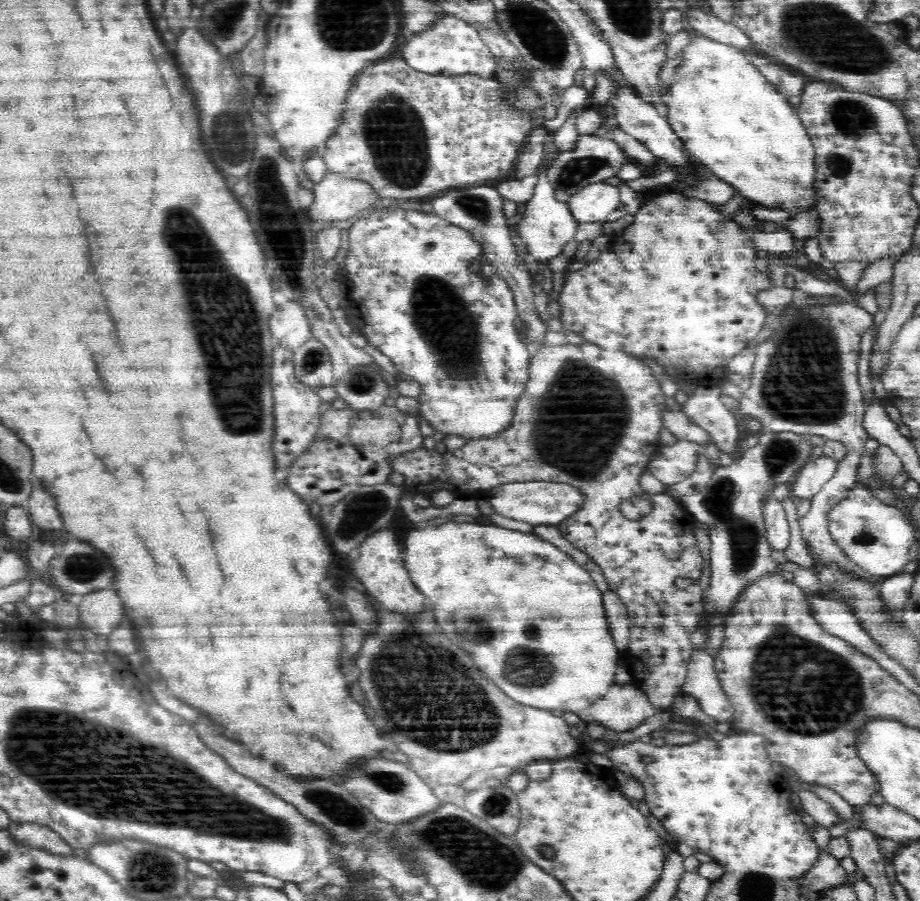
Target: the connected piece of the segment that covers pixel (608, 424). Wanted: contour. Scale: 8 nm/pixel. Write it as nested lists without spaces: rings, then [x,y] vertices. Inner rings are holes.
[[[544,340],[529,356],[527,371],[528,380],[516,399],[512,422],[507,427],[492,434],[467,438],[459,447],[447,447],[444,452],[420,445],[400,454],[389,454],[385,458],[387,465],[404,476],[402,488],[411,495],[432,495],[438,490],[452,492],[458,488],[486,490],[536,479],[567,482],[580,487],[586,493],[584,506],[562,524],[558,523],[558,530],[601,569],[608,589],[614,591],[628,608],[629,648],[625,654],[630,652],[630,658],[626,660],[632,662],[630,670],[635,678],[634,684],[656,708],[668,710],[687,676],[688,657],[692,652],[690,633],[698,628],[704,598],[701,588],[694,583],[702,569],[702,557],[693,531],[696,520],[676,499],[664,492],[653,495],[639,483],[648,462],[660,450],[658,432],[664,427],[665,412],[668,411],[664,378],[652,374],[648,361],[589,342],[558,346]],[[632,498],[643,498],[649,504],[647,514],[636,520],[624,516],[620,510],[620,504]]]

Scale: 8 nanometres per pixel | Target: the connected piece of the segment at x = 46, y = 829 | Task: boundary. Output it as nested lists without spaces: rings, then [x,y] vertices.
[[[11,821],[10,830],[16,834],[16,839],[38,847],[46,847],[48,850],[58,851],[58,853],[68,853],[75,850],[50,826],[38,822]]]

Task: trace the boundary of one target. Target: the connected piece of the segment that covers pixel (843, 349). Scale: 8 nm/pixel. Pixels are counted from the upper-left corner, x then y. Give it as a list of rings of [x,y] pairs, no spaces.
[[[838,302],[835,304],[829,303],[824,305],[816,306],[803,306],[801,309],[796,309],[796,307],[790,308],[784,316],[782,316],[780,328],[776,328],[775,332],[772,334],[770,340],[762,342],[762,344],[755,345],[756,356],[755,364],[753,370],[750,372],[751,380],[748,382],[748,385],[744,387],[743,393],[735,399],[735,409],[731,410],[732,419],[736,423],[737,428],[747,428],[751,423],[756,423],[759,426],[761,431],[767,431],[772,433],[779,432],[793,432],[800,434],[814,434],[814,436],[822,436],[829,439],[838,439],[846,445],[846,459],[845,463],[839,466],[838,472],[834,474],[834,478],[831,478],[828,482],[822,484],[821,489],[813,496],[809,501],[809,504],[802,508],[799,514],[799,524],[801,526],[802,538],[806,541],[808,545],[807,548],[810,548],[810,552],[814,554],[814,558],[820,568],[823,570],[833,570],[836,574],[843,574],[843,576],[851,576],[851,578],[868,578],[868,574],[864,574],[865,570],[861,569],[859,566],[853,564],[847,556],[833,542],[829,537],[829,532],[827,531],[827,524],[825,524],[825,516],[823,512],[834,502],[837,501],[844,493],[848,487],[851,487],[854,483],[859,482],[856,479],[856,469],[858,468],[859,460],[864,453],[864,445],[869,436],[866,432],[866,429],[862,425],[862,418],[864,416],[864,407],[865,402],[862,398],[862,392],[860,391],[860,384],[858,383],[857,377],[857,361],[859,355],[859,343],[860,343],[860,334],[866,330],[866,328],[871,327],[874,324],[874,313],[868,311],[868,309],[862,307],[862,305],[850,304],[849,302]]]

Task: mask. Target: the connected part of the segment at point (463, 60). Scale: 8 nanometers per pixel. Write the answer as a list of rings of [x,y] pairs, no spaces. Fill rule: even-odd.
[[[446,16],[436,24],[436,28],[412,35],[402,48],[402,56],[412,68],[428,74],[449,75],[470,72],[496,79],[500,66],[498,57],[490,50],[479,31],[470,28],[461,20]]]

